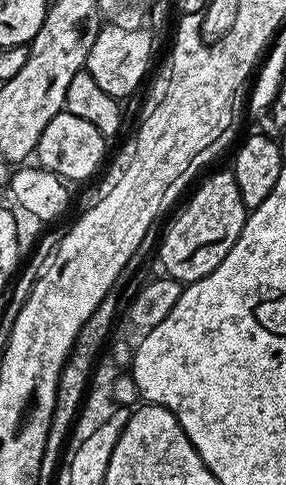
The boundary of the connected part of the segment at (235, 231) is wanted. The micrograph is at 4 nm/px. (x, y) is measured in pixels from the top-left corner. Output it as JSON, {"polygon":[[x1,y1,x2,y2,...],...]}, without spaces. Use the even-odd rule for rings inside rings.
{"polygon":[[235,171,216,172,213,176,208,176,200,185,195,185,196,193,192,197,187,197,188,205,177,214,172,220,172,225,164,232,164,241,162,239,158,244,160,250,160,264,165,268,163,270,169,277,187,286,193,284,195,280,206,278,230,254,230,246,238,242,238,234,242,234,242,226,248,221,249,209,245,208,242,202,242,194,238,190]]}

